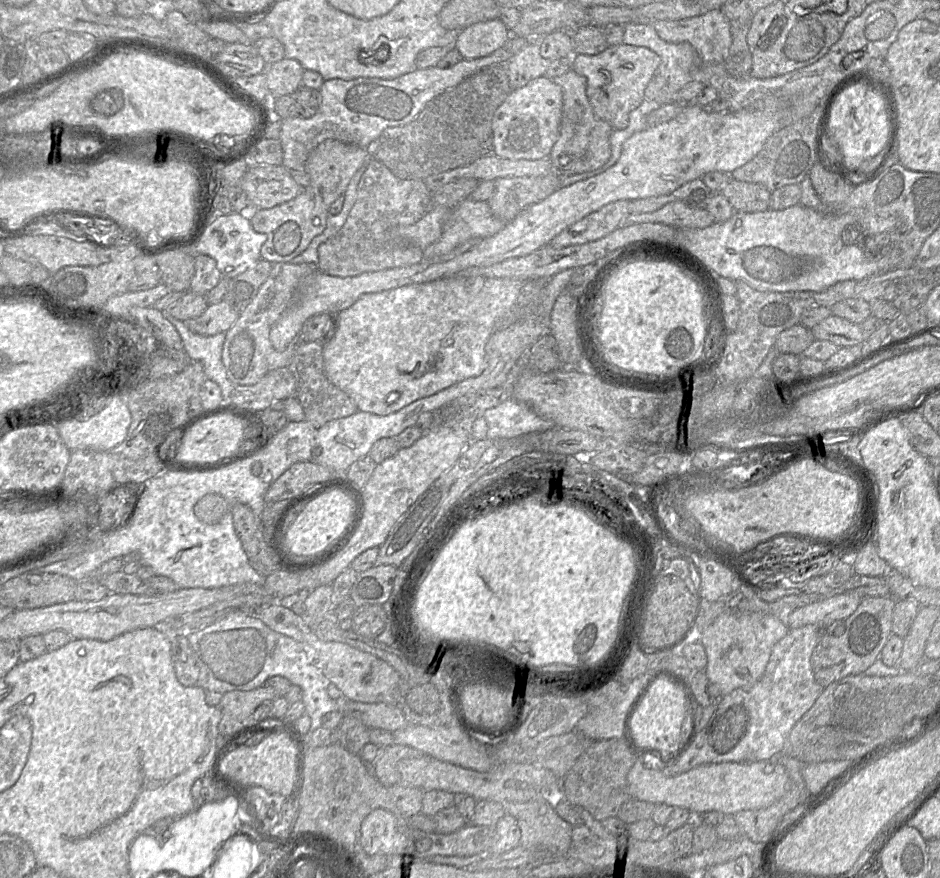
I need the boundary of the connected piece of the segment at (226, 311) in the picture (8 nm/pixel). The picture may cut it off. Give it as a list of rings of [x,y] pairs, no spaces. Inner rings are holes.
[[[222,300],[209,304],[205,311],[196,318],[185,320],[187,327],[200,335],[214,335],[227,332],[238,319],[239,312]]]

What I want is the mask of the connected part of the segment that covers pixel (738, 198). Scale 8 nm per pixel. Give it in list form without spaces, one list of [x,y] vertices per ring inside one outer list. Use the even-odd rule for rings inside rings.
[[[731,179],[720,191],[736,212],[762,212],[770,209],[771,194],[760,184]]]

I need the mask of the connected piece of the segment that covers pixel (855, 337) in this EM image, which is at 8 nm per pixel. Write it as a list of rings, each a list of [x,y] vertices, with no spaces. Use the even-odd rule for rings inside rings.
[[[835,315],[827,317],[811,331],[815,340],[829,341],[839,347],[854,346],[865,341],[865,334],[858,324]]]

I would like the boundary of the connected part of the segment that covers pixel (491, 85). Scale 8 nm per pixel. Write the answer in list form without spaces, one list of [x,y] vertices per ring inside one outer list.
[[[506,62],[483,67],[430,100],[410,123],[385,129],[366,150],[371,158],[380,161],[396,177],[403,180],[424,180],[431,175],[468,165],[483,155],[492,154],[493,116],[511,91]]]

